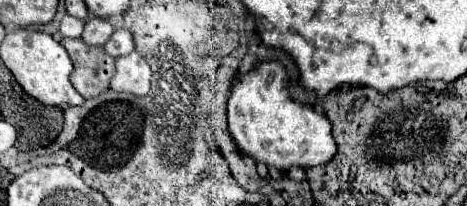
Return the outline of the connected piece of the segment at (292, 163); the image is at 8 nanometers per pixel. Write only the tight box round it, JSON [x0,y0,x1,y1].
[227,62,337,172]

